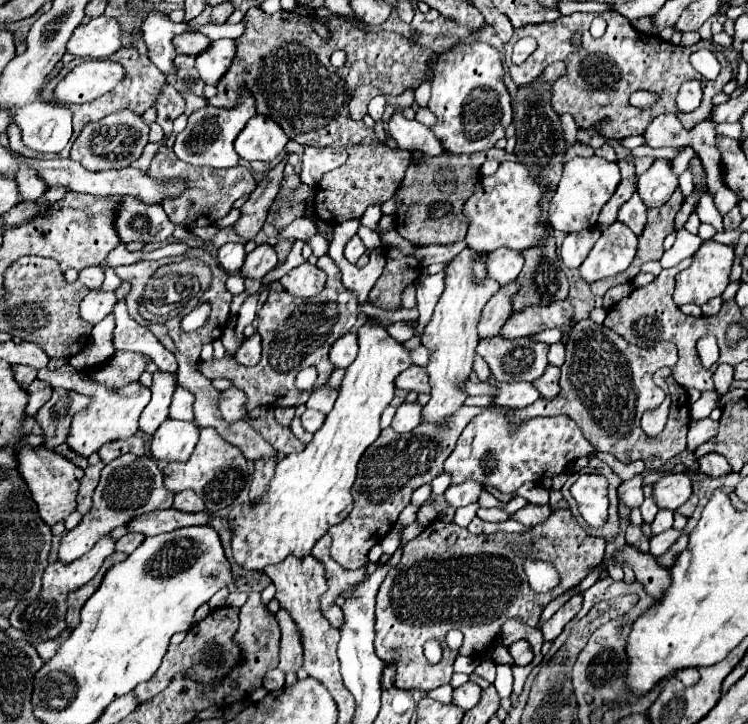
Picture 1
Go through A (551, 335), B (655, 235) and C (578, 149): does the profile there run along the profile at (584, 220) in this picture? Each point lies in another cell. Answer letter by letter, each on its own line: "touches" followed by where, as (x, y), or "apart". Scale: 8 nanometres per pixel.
A: apart
B: apart
C: touches (581, 157)

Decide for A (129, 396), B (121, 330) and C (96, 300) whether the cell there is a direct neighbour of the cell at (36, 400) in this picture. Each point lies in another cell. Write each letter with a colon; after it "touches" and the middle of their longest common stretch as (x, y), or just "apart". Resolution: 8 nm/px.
A: touches (45, 381)
B: apart
C: apart

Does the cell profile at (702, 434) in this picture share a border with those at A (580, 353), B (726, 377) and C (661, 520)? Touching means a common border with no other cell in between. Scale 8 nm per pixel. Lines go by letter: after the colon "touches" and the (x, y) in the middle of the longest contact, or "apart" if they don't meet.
A: touches (687, 434)
B: apart
C: apart

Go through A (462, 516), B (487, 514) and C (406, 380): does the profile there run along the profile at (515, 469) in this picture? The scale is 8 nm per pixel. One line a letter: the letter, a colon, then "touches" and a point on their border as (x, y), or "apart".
A: apart
B: apart
C: apart

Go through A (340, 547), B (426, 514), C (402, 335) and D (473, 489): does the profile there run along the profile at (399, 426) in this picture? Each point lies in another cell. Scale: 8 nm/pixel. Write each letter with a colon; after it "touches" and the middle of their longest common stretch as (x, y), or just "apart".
A: touches (404, 432)
B: apart
C: apart
D: apart

